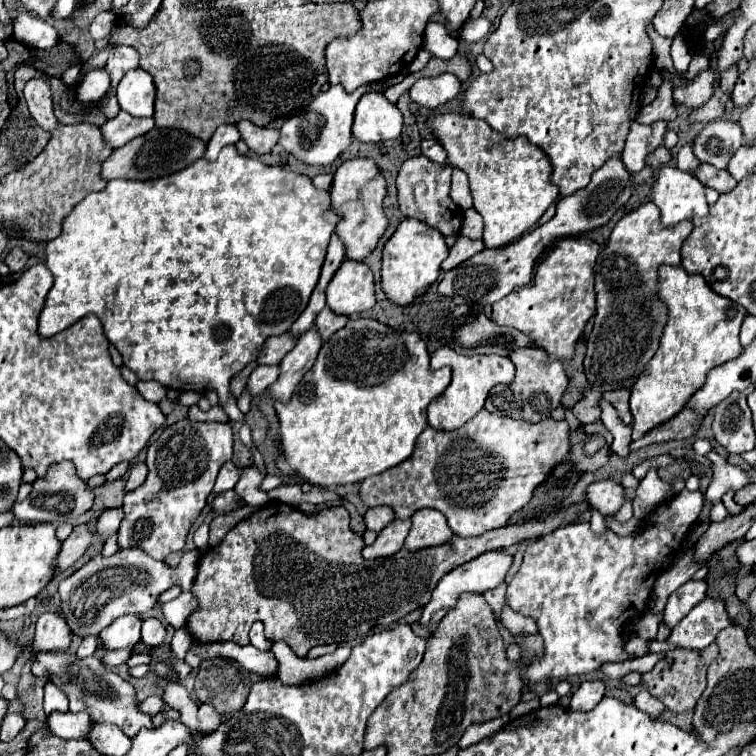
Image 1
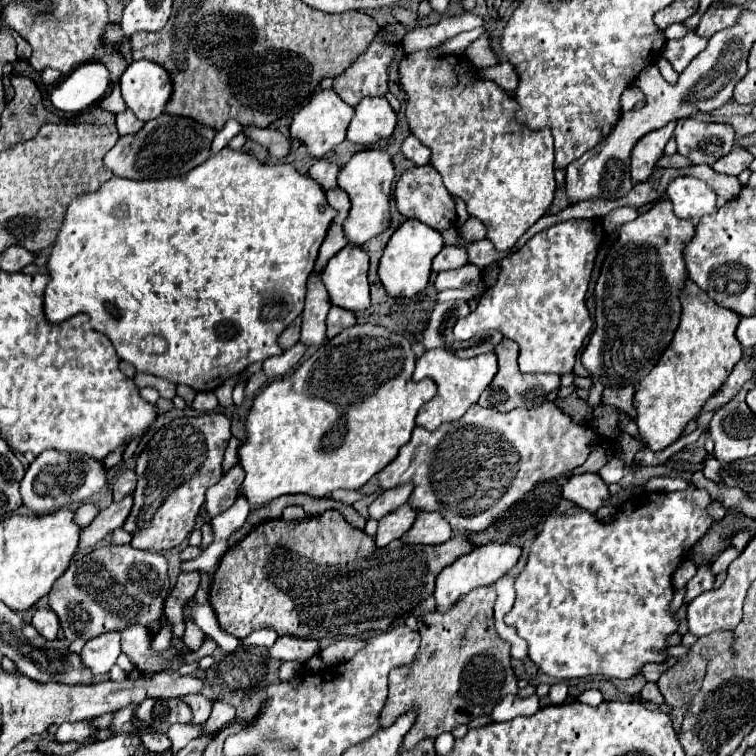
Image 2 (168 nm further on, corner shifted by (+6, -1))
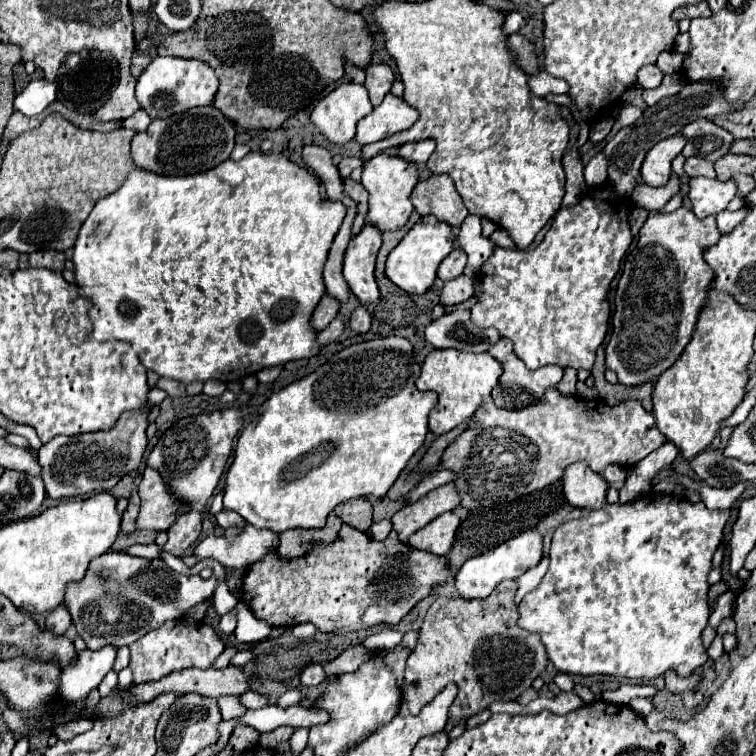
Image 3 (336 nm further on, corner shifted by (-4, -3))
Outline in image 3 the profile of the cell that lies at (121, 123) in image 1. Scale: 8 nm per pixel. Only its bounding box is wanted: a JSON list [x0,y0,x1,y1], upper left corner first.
[123,110,151,132]

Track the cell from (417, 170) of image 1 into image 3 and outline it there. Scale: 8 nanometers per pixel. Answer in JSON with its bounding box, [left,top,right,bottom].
[411,174,467,226]

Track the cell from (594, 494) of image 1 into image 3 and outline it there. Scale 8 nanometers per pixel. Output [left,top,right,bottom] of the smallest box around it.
[563,464,609,510]

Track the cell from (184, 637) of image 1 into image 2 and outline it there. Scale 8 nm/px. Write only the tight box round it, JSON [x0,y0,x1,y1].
[183,696,213,724]

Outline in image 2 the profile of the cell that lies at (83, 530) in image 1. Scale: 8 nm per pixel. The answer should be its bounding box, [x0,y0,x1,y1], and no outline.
[79,496,133,550]

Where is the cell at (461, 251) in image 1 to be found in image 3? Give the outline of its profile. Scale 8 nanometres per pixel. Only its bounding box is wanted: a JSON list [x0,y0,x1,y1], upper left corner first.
[437,250,467,280]

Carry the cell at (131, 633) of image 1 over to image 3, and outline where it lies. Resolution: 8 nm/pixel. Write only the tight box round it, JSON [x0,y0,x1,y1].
[59,646,117,704]

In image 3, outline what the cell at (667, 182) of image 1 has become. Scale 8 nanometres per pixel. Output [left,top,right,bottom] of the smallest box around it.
[689,178,737,218]

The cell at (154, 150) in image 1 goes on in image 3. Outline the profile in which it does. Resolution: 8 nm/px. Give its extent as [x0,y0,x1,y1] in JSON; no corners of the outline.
[131,106,235,176]

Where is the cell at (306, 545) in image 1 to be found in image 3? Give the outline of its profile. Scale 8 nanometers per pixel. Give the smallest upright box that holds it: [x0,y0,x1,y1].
[239,524,453,636]

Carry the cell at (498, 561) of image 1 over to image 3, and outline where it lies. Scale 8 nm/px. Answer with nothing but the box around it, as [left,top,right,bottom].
[455,532,543,600]

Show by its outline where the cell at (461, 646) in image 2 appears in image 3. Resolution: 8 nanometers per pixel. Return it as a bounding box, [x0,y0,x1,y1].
[403,580,547,722]

